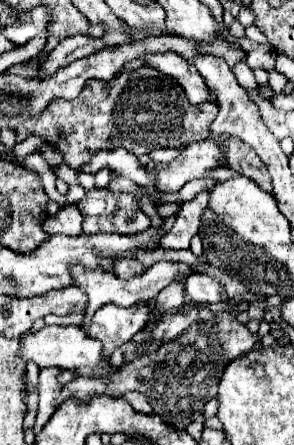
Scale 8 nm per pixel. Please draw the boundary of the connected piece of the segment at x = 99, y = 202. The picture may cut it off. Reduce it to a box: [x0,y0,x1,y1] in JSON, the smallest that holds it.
[76,188,150,234]

